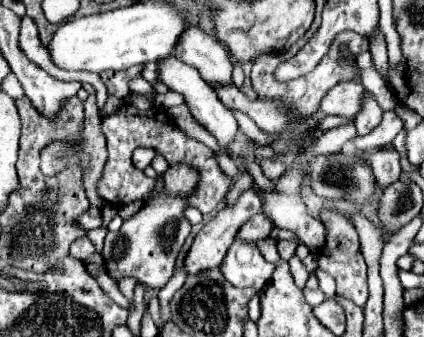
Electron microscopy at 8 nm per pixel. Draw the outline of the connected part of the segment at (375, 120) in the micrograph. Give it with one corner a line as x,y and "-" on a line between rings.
364,92
362,108
356,114
356,118
354,118
358,134
364,136
366,132
372,132
372,128
376,128
380,124
380,120
382,120
382,108
378,106
376,98
370,92

